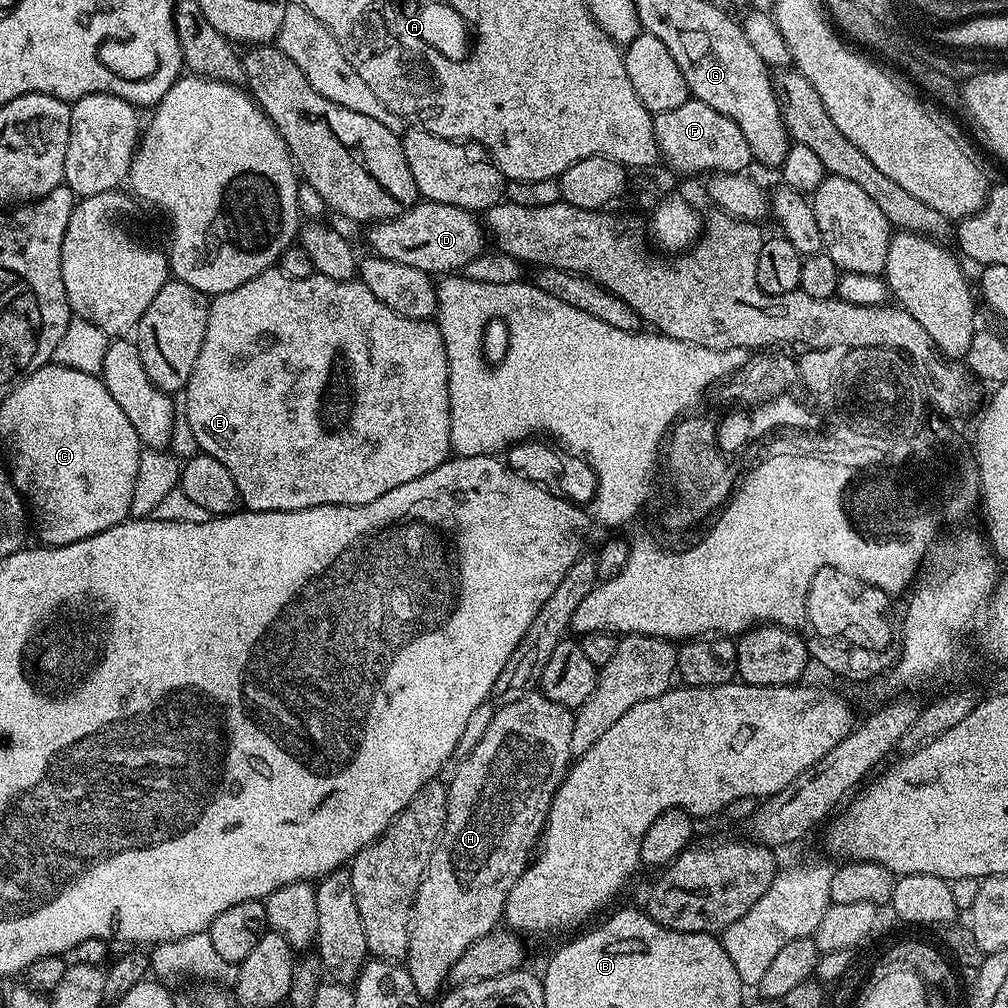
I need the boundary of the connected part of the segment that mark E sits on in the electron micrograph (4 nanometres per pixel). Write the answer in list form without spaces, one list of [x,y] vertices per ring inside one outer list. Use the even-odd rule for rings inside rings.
[[[269,270],[261,272],[259,276],[234,290],[223,292],[221,296],[215,297],[209,303],[208,321],[206,322],[206,334],[202,342],[202,350],[198,354],[198,362],[194,362],[194,370],[188,379],[188,386],[182,392],[182,397],[184,396],[182,412],[183,415],[184,412],[188,415],[188,428],[192,431],[197,446],[200,447],[197,449],[203,455],[212,456],[218,462],[222,462],[222,466],[226,466],[226,470],[230,470],[230,478],[234,478],[234,486],[238,486],[240,503],[247,511],[293,512],[294,510],[306,510],[314,506],[330,506],[331,504],[365,504],[366,502],[374,502],[374,498],[382,498],[382,494],[394,490],[394,486],[406,486],[406,482],[414,482],[414,478],[422,478],[422,474],[430,474],[430,470],[442,466],[444,461],[449,459],[452,452],[452,439],[450,438],[450,418],[452,415],[448,409],[448,374],[448,359],[444,349],[444,339],[440,336],[439,327],[431,319],[411,320],[405,316],[400,316],[394,310],[390,310],[390,306],[386,306],[378,298],[374,298],[374,294],[370,294],[368,287],[361,284],[359,279],[356,278],[335,280],[334,278],[314,274],[310,278],[295,280],[294,278],[286,278],[279,270]]]

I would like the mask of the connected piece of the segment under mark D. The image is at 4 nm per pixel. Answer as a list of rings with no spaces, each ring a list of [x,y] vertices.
[[[432,200],[416,203],[392,220],[382,220],[371,225],[368,244],[375,255],[398,262],[402,266],[414,266],[429,274],[456,274],[472,259],[485,251],[486,228],[475,215],[465,208],[449,204],[436,204]]]

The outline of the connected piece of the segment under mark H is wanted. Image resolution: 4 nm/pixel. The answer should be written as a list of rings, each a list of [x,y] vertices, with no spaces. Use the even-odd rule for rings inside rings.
[[[524,694],[519,698],[509,699],[503,705],[505,708],[497,707],[493,711],[492,720],[488,723],[486,734],[482,734],[478,746],[474,746],[474,750],[470,750],[470,754],[459,761],[460,765],[457,766],[456,773],[452,776],[452,781],[450,779],[447,781],[448,813],[446,814],[444,830],[436,842],[436,848],[432,851],[432,857],[428,863],[427,870],[424,871],[424,877],[420,879],[420,885],[416,891],[416,901],[412,903],[412,919],[408,929],[406,967],[416,987],[416,993],[422,998],[428,998],[428,996],[434,995],[443,986],[444,980],[446,984],[454,962],[458,962],[458,958],[462,958],[464,951],[479,936],[484,936],[486,933],[493,931],[499,925],[496,923],[501,923],[504,915],[504,904],[508,900],[508,892],[514,886],[516,879],[521,876],[524,869],[530,863],[530,857],[534,852],[534,845],[539,841],[543,833],[544,823],[548,821],[548,811],[552,805],[552,795],[556,793],[556,789],[564,781],[570,767],[570,761],[573,759],[574,755],[571,752],[573,713],[565,708],[564,705],[554,702],[550,698],[546,698],[543,694],[535,694],[536,696],[528,695]]]

